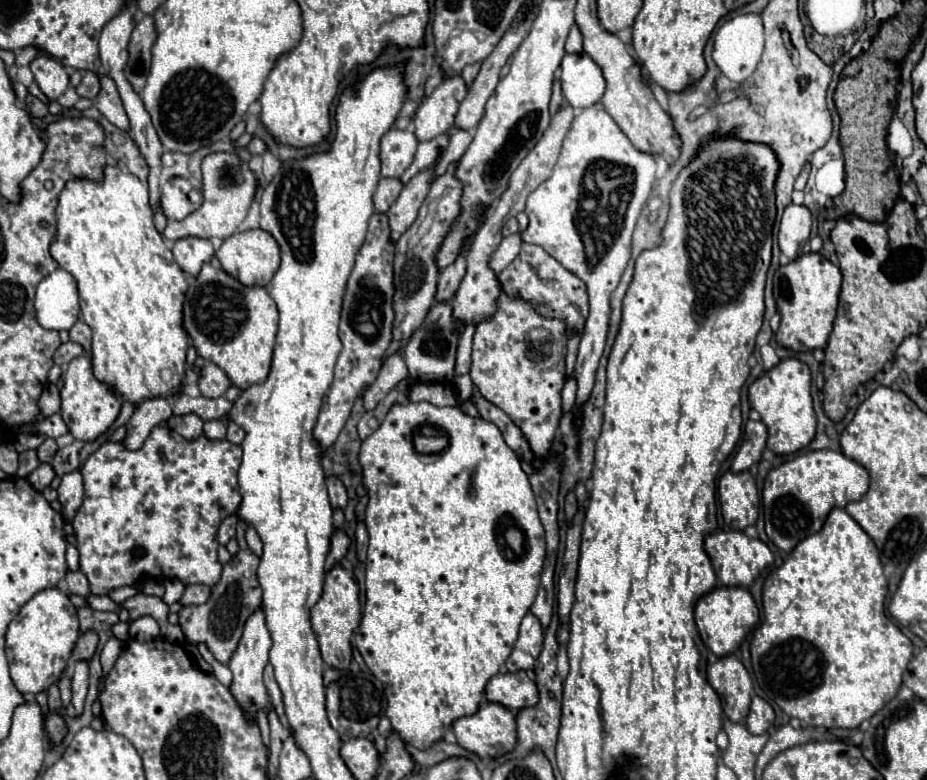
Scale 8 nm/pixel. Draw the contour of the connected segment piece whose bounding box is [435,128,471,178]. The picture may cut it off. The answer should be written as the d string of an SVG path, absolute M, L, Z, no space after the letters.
M451 128L449 130L449 148L441 156L441 160L439 160L437 168L435 168L435 178L443 176L443 172L447 172L447 168L449 168L449 164L457 162L463 156L463 152L467 150L469 144L471 144L471 134L469 132L459 130L459 128Z

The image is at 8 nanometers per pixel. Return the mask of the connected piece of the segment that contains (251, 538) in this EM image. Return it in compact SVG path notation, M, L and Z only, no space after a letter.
M249 524L249 528L247 528L247 532L245 532L245 538L247 538L247 544L249 544L249 548L257 554L257 556L261 556L261 538L259 538L259 534L255 532L255 528Z

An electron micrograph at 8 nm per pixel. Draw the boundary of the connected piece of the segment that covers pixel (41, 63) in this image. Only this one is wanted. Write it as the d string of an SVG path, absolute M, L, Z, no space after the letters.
M37 56L31 62L31 72L35 76L35 82L39 84L41 92L49 100L57 100L61 94L65 94L69 86L69 76L61 62L57 62L51 56Z

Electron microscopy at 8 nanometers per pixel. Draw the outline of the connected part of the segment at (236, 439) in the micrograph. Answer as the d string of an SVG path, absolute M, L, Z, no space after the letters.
M231 420L231 422L229 422L229 426L227 426L227 440L229 440L229 442L233 442L233 444L241 444L241 442L243 442L243 438L245 438L243 428Z

